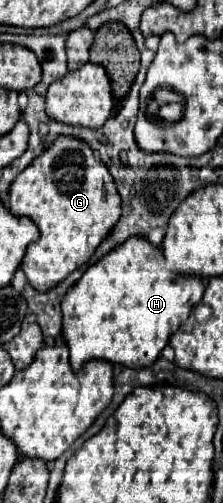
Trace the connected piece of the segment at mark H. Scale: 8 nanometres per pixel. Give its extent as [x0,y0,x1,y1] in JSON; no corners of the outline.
[62,237,204,371]

